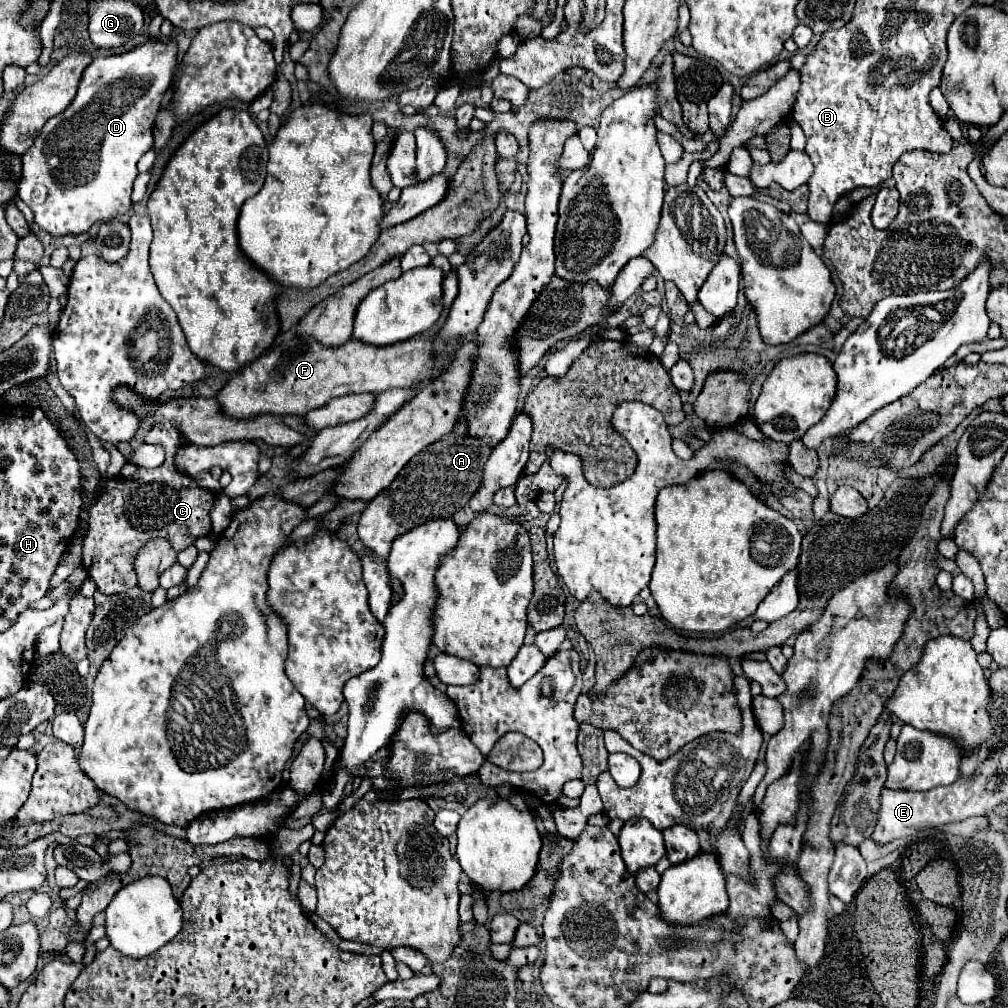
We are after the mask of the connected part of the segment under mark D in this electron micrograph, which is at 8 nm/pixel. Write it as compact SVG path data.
M146 41L124 55L96 57L84 69L78 93L62 115L52 117L34 139L32 147L22 155L22 179L18 197L34 211L36 225L52 237L88 233L96 221L122 217L132 207L130 191L138 175L138 159L152 147L152 125L170 87L176 63L174 41Z

